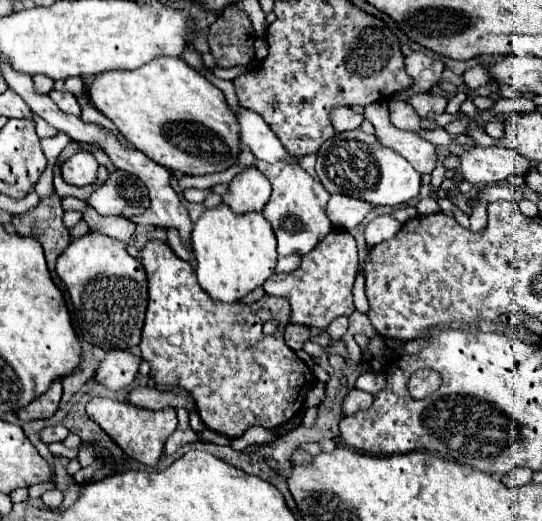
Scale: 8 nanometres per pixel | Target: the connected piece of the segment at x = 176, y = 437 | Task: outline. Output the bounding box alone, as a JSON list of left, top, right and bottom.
[164,410,198,454]

